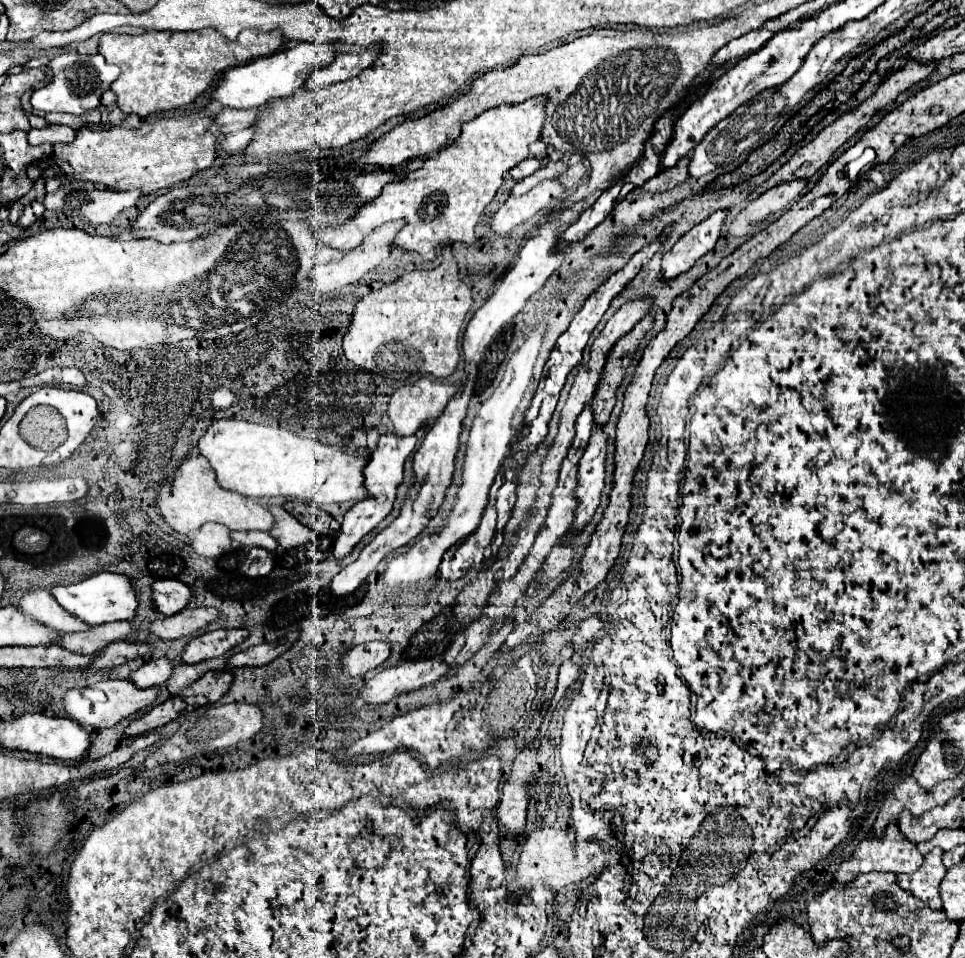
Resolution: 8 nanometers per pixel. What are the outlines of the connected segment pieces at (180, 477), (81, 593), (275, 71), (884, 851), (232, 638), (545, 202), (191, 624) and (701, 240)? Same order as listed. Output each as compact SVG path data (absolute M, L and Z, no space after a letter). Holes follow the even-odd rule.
M192 457L186 459L166 481L160 485L160 493L156 497L156 507L164 521L176 531L176 533L190 533L196 531L200 525L208 521L216 521L226 525L232 531L270 531L272 529L272 515L268 513L266 505L252 497L244 497L238 493L230 493L222 489L216 481L214 469L204 457Z
M96 573L88 579L72 585L58 585L50 589L50 593L56 597L56 601L72 615L80 617L82 621L90 625L102 625L112 621L130 621L136 617L138 609L138 593L132 585L132 579L118 573Z
M298 43L296 47L276 51L270 57L260 57L248 65L228 69L220 77L216 89L212 91L212 99L218 101L222 107L232 107L232 109L262 107L270 99L290 97L296 89L300 89L304 85L304 81L308 79L308 75L312 71L328 65L332 61L332 57L334 57L334 43L324 43L324 45ZM250 103L256 103L256 105L250 105Z
M890 823L886 827L886 833L882 837L870 835L866 839L860 841L860 845L856 847L856 851L850 855L850 859L846 859L840 869L834 873L838 885L846 885L850 883L856 875L860 873L870 873L870 871L890 871L890 873L912 873L922 865L922 855L918 853L916 845L910 843L898 829L896 823Z
M218 629L218 631L204 633L186 645L182 653L182 661L200 663L204 659L220 657L232 647L236 647L238 643L242 643L246 637L248 637L246 629Z
M556 179L540 181L528 193L520 197L514 197L514 195L508 197L508 201L490 219L490 229L500 235L506 235L516 225L534 217L538 211L548 209L556 199L560 199L562 193L564 193L564 187L560 185L560 181Z
M186 607L176 615L154 621L150 625L150 631L160 639L182 639L204 629L216 617L218 617L218 609L212 609L212 607L204 607L204 609Z
M716 211L706 221L698 223L698 227L690 229L686 235L678 239L678 243L664 253L662 257L662 281L670 281L688 269L694 267L694 263L706 255L718 241L722 223L726 219L728 211Z

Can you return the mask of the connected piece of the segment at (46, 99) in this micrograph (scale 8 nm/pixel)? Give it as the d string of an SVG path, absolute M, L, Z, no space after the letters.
M66 51L62 55L56 55L48 63L50 71L54 73L50 83L36 89L30 97L30 105L36 111L60 111L70 115L84 115L90 109L96 109L100 105L100 95L104 89L112 85L112 81L120 75L120 69L116 65L108 65L102 55L80 55L76 51Z

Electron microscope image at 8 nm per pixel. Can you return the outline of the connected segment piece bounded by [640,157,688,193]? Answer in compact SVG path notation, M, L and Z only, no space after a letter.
M688 157L682 159L680 163L676 163L672 169L660 171L656 177L646 181L640 189L648 191L648 193L664 193L664 191L680 185L682 181L686 181L686 177L688 177Z

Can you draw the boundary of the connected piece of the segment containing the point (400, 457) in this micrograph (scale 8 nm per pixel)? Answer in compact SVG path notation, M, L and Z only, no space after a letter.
M420 429L420 433L414 433L412 437L398 437L394 433L386 433L378 439L376 449L370 453L370 461L364 467L364 485L368 489L368 499L356 503L346 513L342 529L340 529L342 533L334 541L334 557L336 559L346 557L354 549L354 545L366 533L370 533L392 511L392 503L394 503L394 497L396 497L396 487L398 487L398 483L402 481L402 475L404 475L404 461L416 449L416 445L418 445L418 441L424 433L426 433L426 429Z

